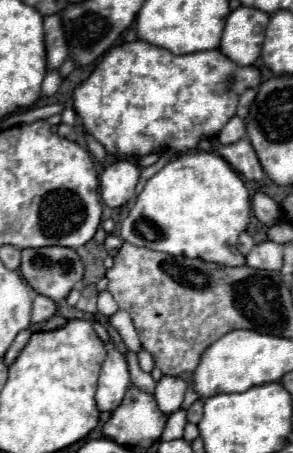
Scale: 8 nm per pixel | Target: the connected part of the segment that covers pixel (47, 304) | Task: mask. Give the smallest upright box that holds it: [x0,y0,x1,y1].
[32,294,56,324]

